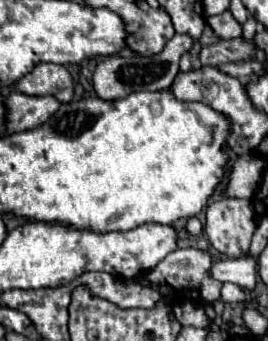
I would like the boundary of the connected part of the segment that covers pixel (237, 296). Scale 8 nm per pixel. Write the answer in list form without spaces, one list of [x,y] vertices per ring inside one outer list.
[[[223,284],[221,286],[221,300],[223,302],[243,302],[245,300],[245,292],[239,286],[233,284]]]

